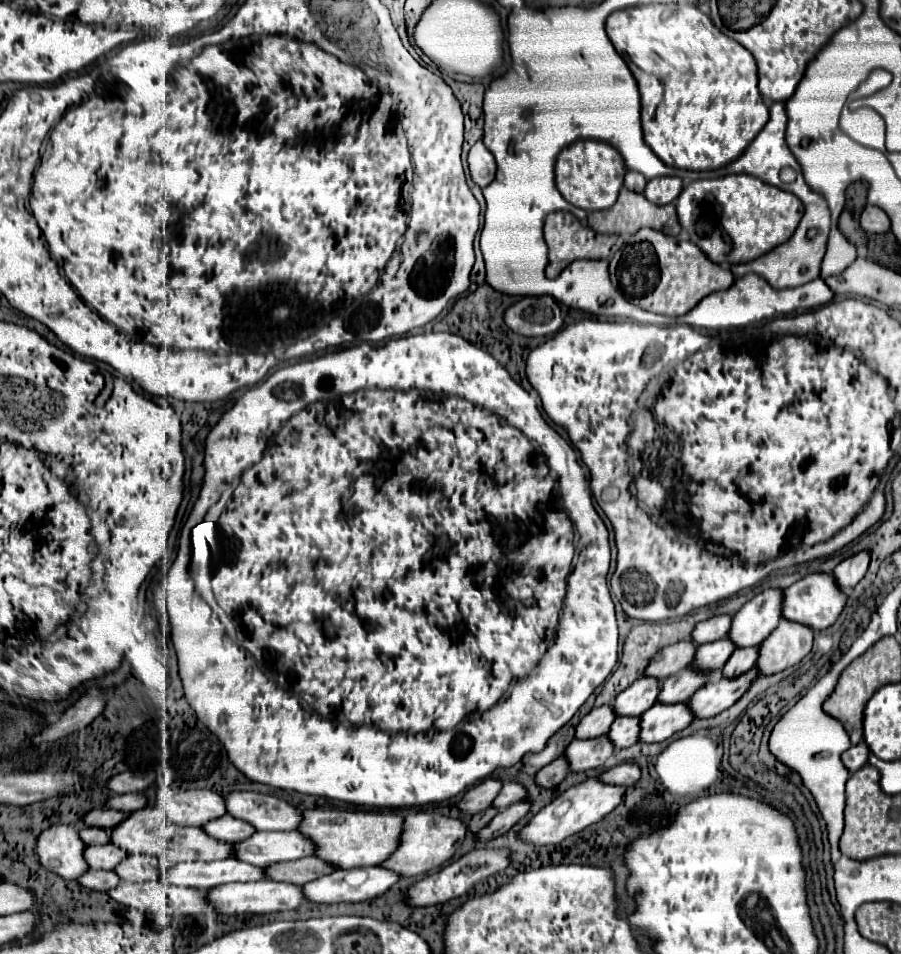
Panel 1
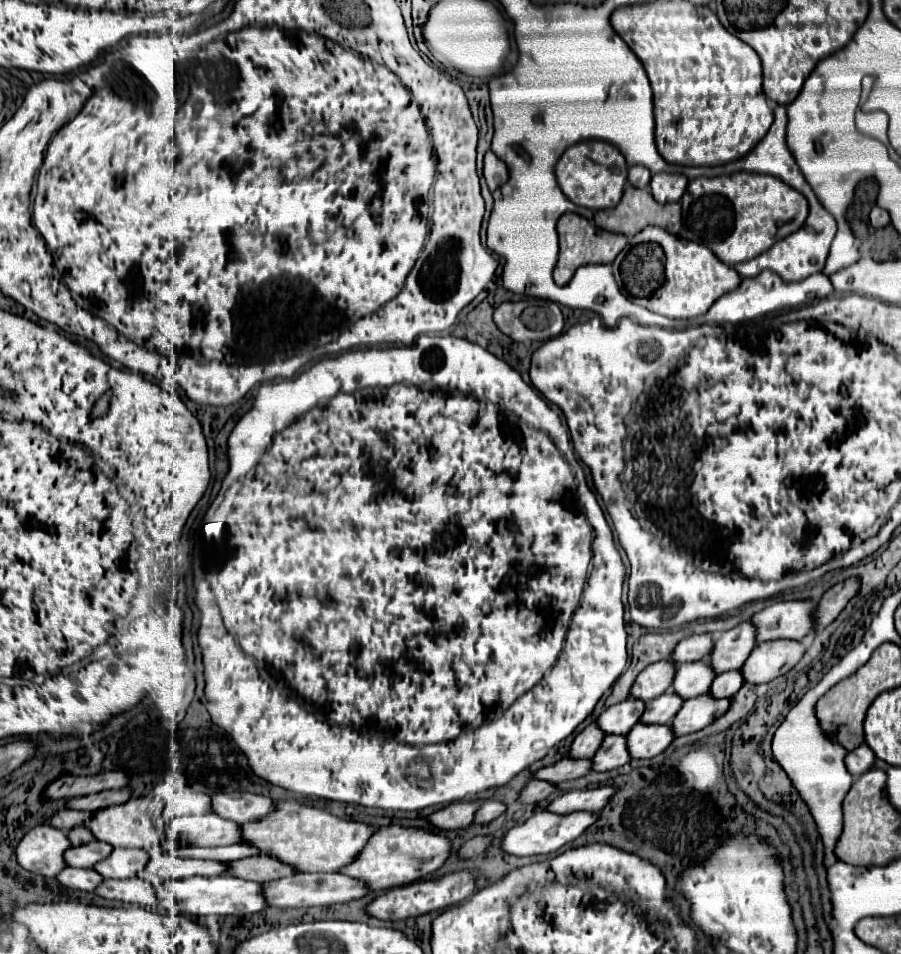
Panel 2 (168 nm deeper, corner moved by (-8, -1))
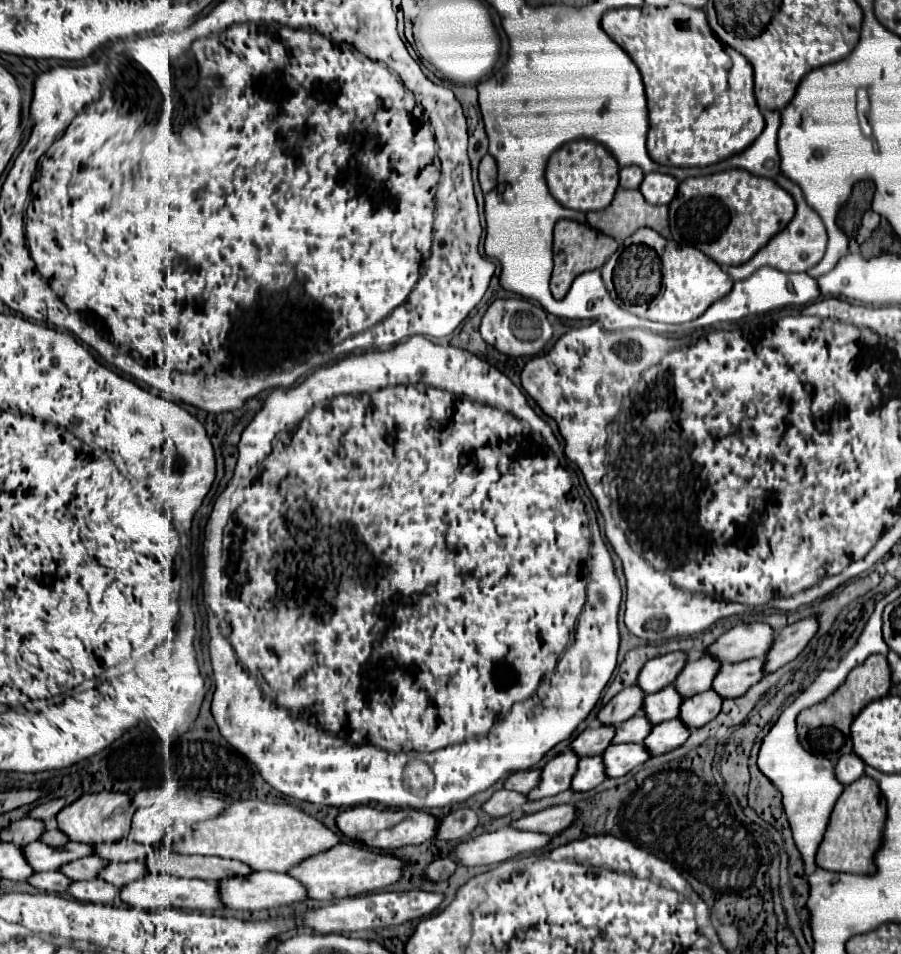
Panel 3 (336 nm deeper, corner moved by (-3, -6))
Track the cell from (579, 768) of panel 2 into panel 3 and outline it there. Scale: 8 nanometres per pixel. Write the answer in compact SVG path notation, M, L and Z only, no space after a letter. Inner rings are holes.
M528 769L528 771L520 771L516 775L510 775L506 779L506 789L518 791L518 793L530 793L532 789L536 789L542 781L542 769Z

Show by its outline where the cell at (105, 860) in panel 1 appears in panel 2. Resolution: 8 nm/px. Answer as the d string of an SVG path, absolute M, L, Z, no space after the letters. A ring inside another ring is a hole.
M91 840L89 844L83 844L77 848L71 846L69 850L65 850L65 862L67 866L73 866L73 868L91 868L99 860L105 860L111 854L111 850L113 846L109 846L107 842Z

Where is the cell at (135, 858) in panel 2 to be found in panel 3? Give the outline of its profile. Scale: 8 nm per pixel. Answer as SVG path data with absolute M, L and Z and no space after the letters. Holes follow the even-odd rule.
M90 855L88 859L78 859L76 863L68 863L64 865L60 871L64 875L68 875L74 881L90 881L90 879L98 879L100 871L108 865L110 861L98 857L98 855Z

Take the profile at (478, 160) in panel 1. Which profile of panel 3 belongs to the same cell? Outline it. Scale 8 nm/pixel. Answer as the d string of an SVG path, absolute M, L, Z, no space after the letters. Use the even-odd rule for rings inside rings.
M484 155L478 169L478 181L484 193L490 193L496 187L496 161L492 155Z

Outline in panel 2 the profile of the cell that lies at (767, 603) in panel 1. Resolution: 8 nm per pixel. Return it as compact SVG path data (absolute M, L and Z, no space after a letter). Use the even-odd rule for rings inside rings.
M743 622L733 630L721 632L715 638L713 650L709 654L709 664L713 664L713 672L723 674L729 670L739 670L755 644L755 628L751 622Z

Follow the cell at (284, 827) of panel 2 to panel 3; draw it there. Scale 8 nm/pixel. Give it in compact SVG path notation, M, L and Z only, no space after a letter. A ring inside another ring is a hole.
M264 801L232 803L228 807L228 815L222 815L220 819L210 819L208 823L194 823L192 827L196 827L196 831L192 831L188 839L172 843L170 849L186 855L192 853L192 855L218 855L226 859L238 859L256 871L288 873L304 859L324 853L342 843L342 839L334 831L330 831L324 823L306 815L294 805L264 803Z

